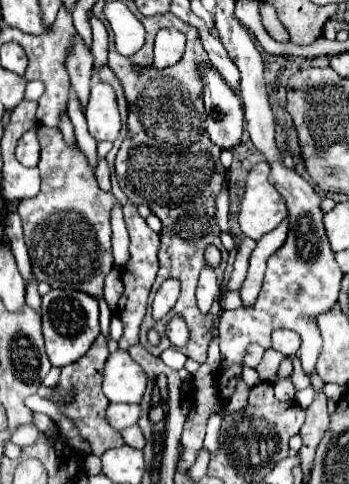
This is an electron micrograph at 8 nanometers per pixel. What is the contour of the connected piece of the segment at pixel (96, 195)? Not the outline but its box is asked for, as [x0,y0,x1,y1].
[17,125,117,299]

